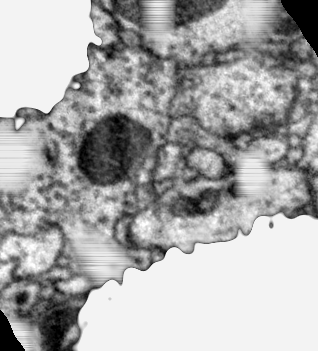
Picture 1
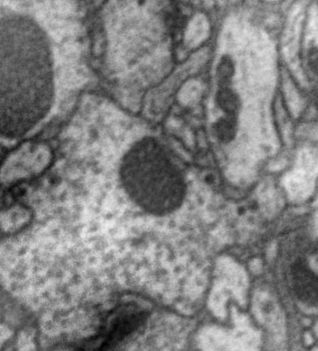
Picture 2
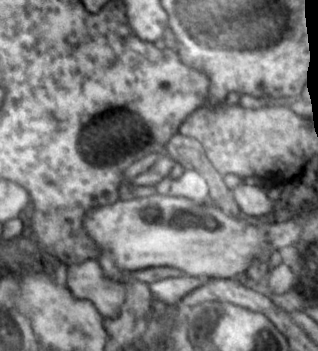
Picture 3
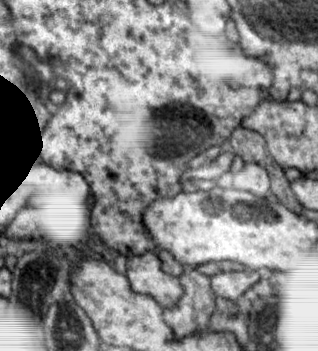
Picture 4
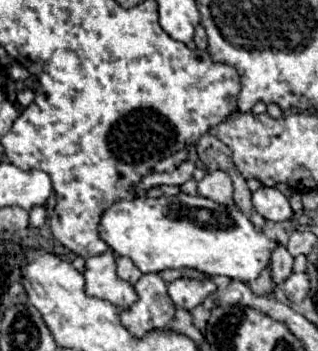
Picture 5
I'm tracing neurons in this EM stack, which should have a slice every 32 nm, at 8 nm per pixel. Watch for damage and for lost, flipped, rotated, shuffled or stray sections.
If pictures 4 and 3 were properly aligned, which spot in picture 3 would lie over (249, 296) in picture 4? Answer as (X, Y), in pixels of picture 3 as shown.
(188, 302)

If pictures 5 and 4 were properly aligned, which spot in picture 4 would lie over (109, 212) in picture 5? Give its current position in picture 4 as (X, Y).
(147, 209)

